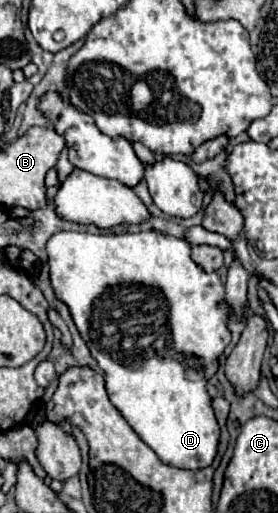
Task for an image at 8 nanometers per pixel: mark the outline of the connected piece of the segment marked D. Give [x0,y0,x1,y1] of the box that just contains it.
[46,229,232,471]

